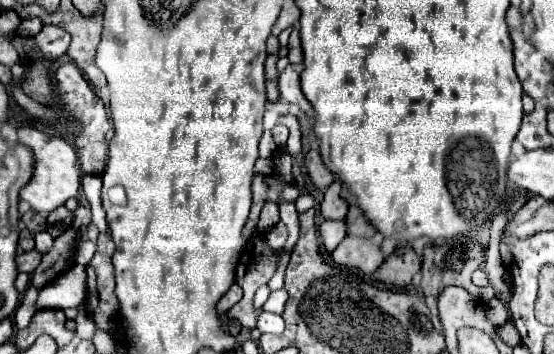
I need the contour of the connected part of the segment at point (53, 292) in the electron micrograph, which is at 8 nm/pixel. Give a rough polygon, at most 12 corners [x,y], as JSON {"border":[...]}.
{"border":[[74,265],[40,289],[36,309],[80,307],[86,271]]}

